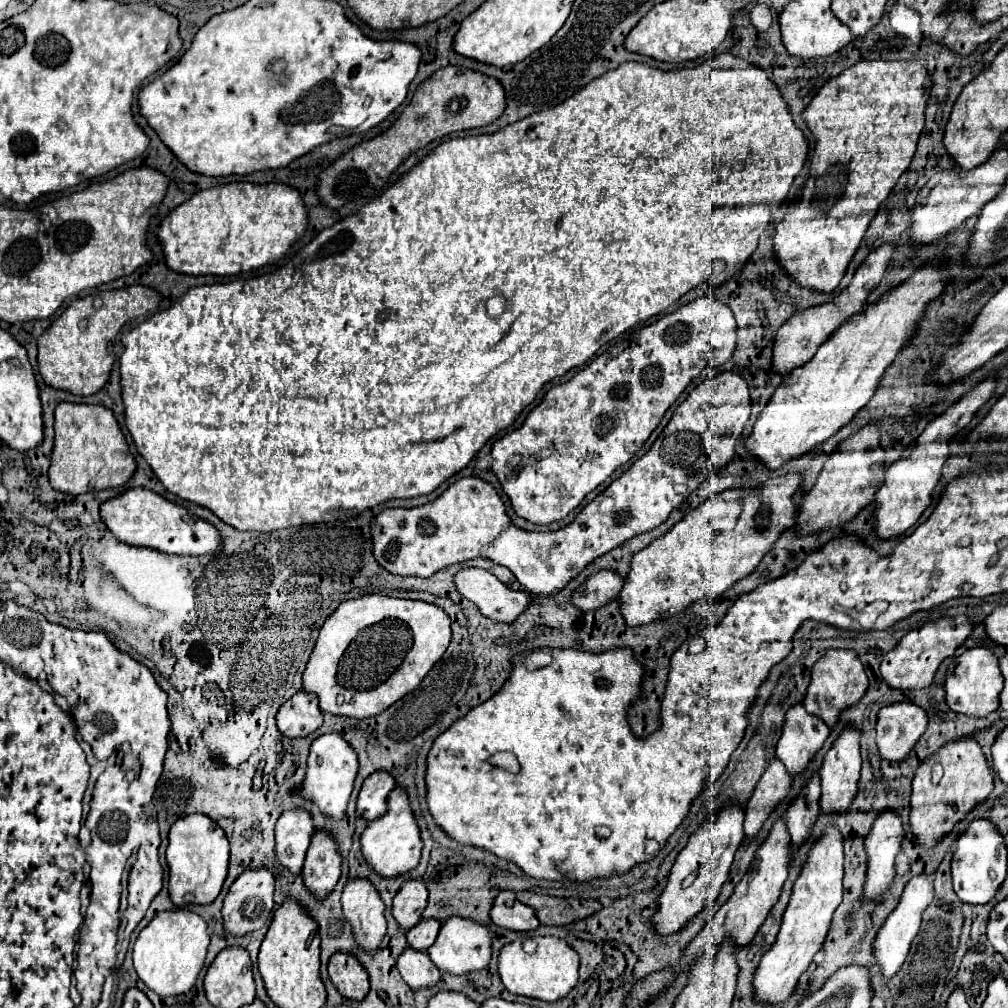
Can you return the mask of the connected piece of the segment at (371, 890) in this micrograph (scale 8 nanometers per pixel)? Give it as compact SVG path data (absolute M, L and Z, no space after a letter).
M348 879L342 891L342 907L358 945L366 951L378 949L386 933L386 905L378 889L368 879Z

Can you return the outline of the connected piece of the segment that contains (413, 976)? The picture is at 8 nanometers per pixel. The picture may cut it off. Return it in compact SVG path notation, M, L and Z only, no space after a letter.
M406 947L400 957L396 959L396 969L400 971L402 979L408 983L410 989L432 987L440 981L440 971L432 965L426 951L416 951Z

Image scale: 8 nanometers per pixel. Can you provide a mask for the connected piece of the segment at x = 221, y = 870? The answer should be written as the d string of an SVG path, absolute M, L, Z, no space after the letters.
M186 815L170 827L168 839L170 843L166 849L166 861L170 867L170 899L178 907L184 907L188 903L212 903L218 897L228 873L230 845L226 833L216 825L216 821L206 815Z

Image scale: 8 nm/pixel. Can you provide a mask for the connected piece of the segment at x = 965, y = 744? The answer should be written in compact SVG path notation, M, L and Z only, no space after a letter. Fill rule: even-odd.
M966 737L944 745L938 753L928 757L916 771L912 781L912 801L910 801L910 825L912 833L924 849L932 849L938 841L948 835L956 823L960 823L978 803L986 801L994 789L994 777L986 763L986 757L976 739ZM940 763L944 767L944 777L940 785L932 783L932 765Z

